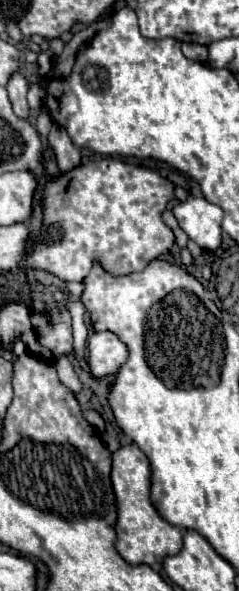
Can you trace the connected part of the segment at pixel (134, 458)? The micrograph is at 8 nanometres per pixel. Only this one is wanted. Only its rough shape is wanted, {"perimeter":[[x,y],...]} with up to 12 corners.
{"perimeter":[[136,444],[112,454],[116,550],[154,566],[182,530],[150,502],[150,464]]}

